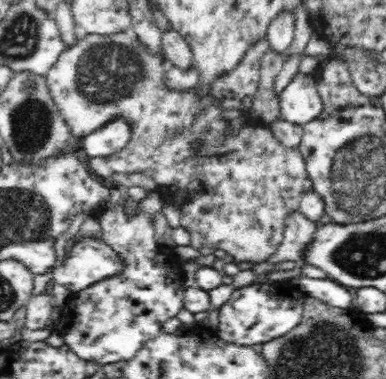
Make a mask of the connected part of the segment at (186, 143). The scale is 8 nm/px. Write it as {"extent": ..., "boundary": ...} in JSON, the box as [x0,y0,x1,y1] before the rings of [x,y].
{"extent":[46,32,308,263],"boundary":[[[132,32],[101,35],[87,33],[72,48],[64,50],[57,64],[46,75],[50,93],[76,138],[123,118],[130,129],[130,140],[120,153],[106,158],[87,157],[87,166],[100,179],[114,172],[142,173],[154,181],[154,191],[178,202],[182,228],[190,234],[194,250],[212,248],[234,256],[234,262],[260,263],[272,258],[284,238],[286,220],[299,211],[304,182],[308,180],[305,158],[299,147],[287,147],[269,126],[256,121],[242,123],[237,131],[228,131],[222,99],[211,93],[198,93],[196,87],[172,89],[166,83],[170,63],[163,54],[155,54]]]}

